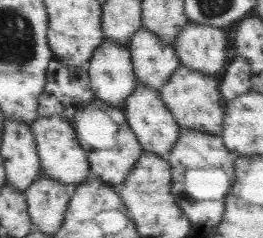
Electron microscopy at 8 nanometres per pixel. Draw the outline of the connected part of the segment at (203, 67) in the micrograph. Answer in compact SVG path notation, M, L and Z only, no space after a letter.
M189 21L173 43L179 63L214 76L226 65L228 39L223 29Z

